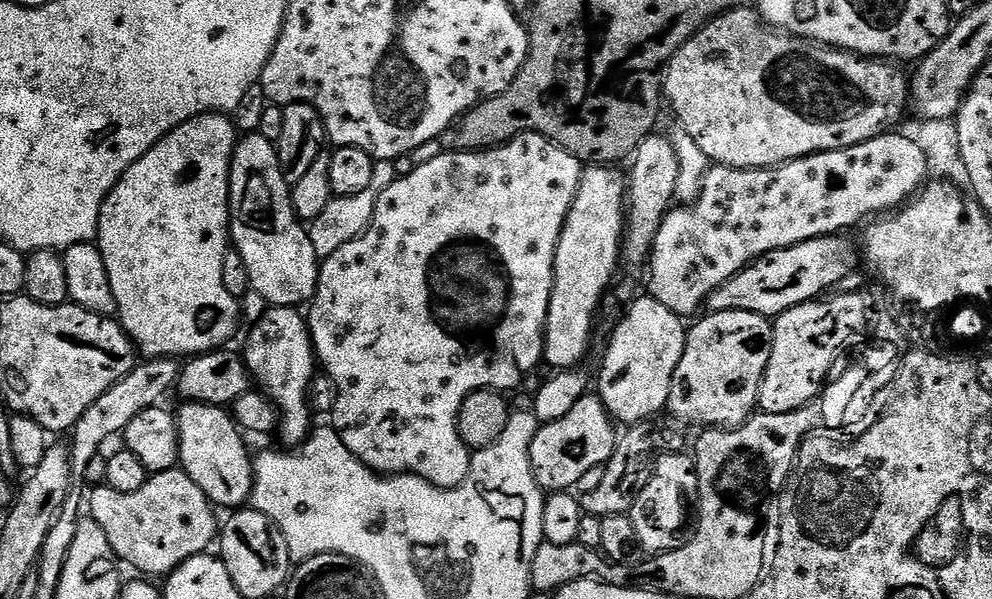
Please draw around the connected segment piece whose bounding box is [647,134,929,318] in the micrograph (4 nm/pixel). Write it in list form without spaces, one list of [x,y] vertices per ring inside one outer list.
[[[888,135],[875,136],[858,146],[792,160],[779,168],[709,167],[696,205],[693,208],[673,207],[664,217],[652,247],[652,277],[648,280],[647,291],[674,315],[695,317],[695,312],[705,307],[708,297],[768,252],[789,248],[819,236],[835,236],[848,230],[844,228],[854,227],[859,220],[867,221],[877,214],[899,209],[921,191],[922,185],[929,179],[929,173],[926,154],[922,152],[920,143],[913,137],[911,140],[908,136]]]

